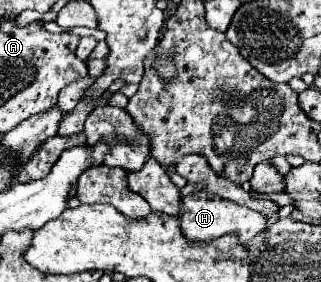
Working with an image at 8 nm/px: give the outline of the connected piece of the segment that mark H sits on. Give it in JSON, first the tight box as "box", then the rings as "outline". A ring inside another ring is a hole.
{"box":[180,194,268,243],"outline":[[[195,194],[182,197],[180,205],[180,223],[182,223],[182,231],[188,239],[192,241],[206,241],[206,239],[216,239],[228,233],[238,233],[242,243],[248,243],[248,239],[252,239],[256,233],[266,229],[268,219],[258,213],[252,211],[248,207],[242,207],[238,203],[232,203],[228,199],[218,196],[205,196],[199,198]],[[188,197],[192,197],[191,199]]]}

